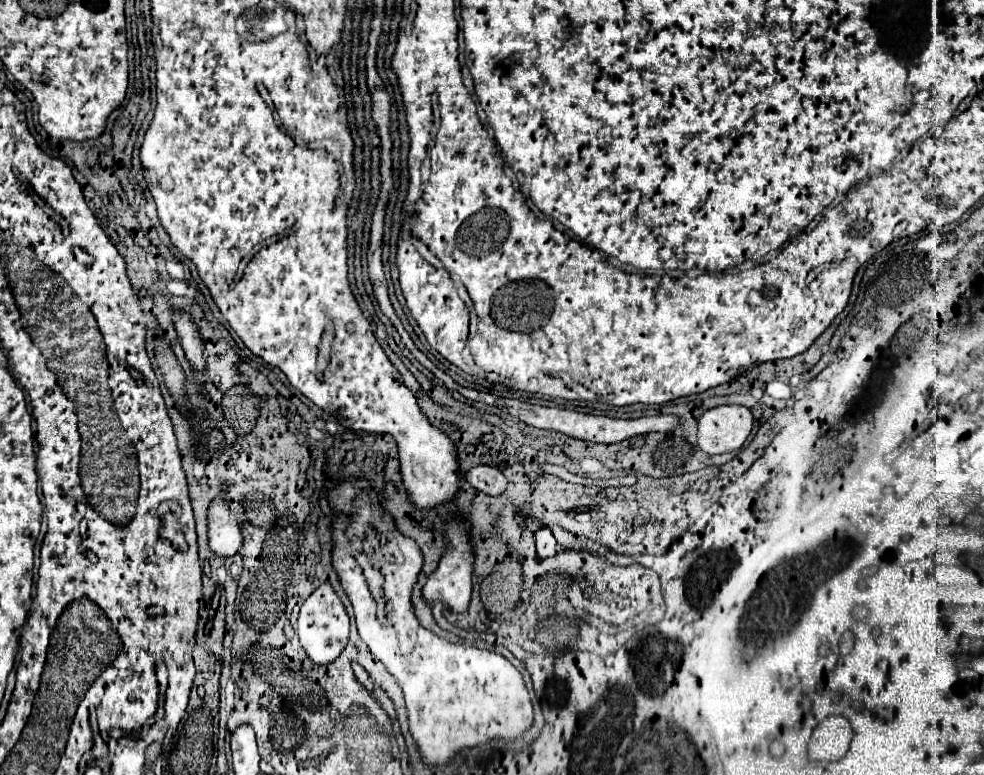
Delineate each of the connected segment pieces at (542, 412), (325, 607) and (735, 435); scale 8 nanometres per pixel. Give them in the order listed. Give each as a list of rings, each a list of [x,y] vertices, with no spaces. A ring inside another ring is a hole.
[[[512,403],[510,413],[516,419],[522,419],[524,423],[536,427],[536,429],[546,429],[546,431],[558,431],[574,439],[582,441],[594,441],[594,443],[616,443],[630,439],[640,433],[650,433],[650,431],[670,431],[680,425],[680,419],[674,415],[654,415],[642,416],[635,419],[618,419],[613,417],[598,417],[598,415],[584,415],[578,411],[568,411],[568,409],[558,409],[558,407],[538,407],[538,405],[528,405],[528,403]]]
[[[330,583],[320,585],[304,601],[304,605],[300,609],[300,617],[298,617],[298,635],[300,635],[300,643],[302,643],[304,651],[308,653],[308,657],[320,665],[332,663],[346,647],[346,643],[348,643],[348,615],[346,615],[342,601],[332,591]]]
[[[720,405],[698,419],[698,447],[708,453],[740,451],[752,431],[752,411],[742,405]]]

